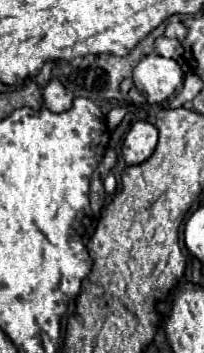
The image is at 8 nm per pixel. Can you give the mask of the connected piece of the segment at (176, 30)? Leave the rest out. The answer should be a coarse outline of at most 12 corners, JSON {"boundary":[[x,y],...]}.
{"boundary":[[181,20],[167,22],[165,36],[183,40],[187,30]]}

